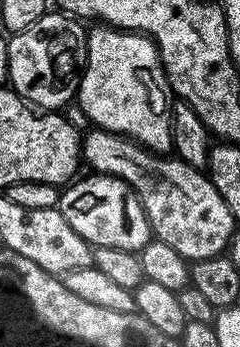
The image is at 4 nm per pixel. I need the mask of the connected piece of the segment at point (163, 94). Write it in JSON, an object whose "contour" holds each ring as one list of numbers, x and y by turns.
{"contour":[[106,25,92,26,87,32,87,65,79,82,78,103,96,128,125,135,151,151,172,150,173,99,159,48,146,35]]}

